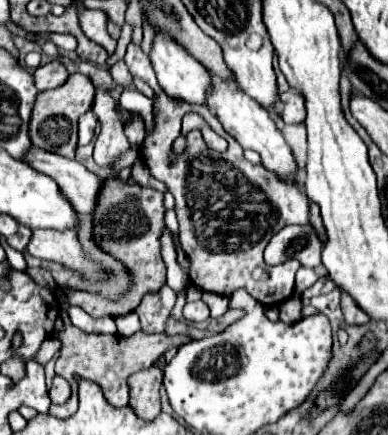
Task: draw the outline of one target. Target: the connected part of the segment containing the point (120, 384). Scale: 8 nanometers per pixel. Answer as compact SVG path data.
M61 312L57 326L55 326L57 338L63 342L59 360L55 364L55 372L63 378L67 378L73 386L73 394L69 398L69 402L57 406L53 404L49 414L57 416L57 418L69 418L77 412L77 376L97 382L103 388L103 394L107 398L107 402L111 406L127 406L129 402L129 388L127 388L127 378L139 370L145 370L149 366L153 366L153 362L163 356L169 348L179 348L179 344L185 344L187 338L185 336L167 336L165 332L161 334L145 334L145 332L135 332L133 336L121 336L121 334L87 334L79 328L75 328L69 320L69 316L65 312Z

